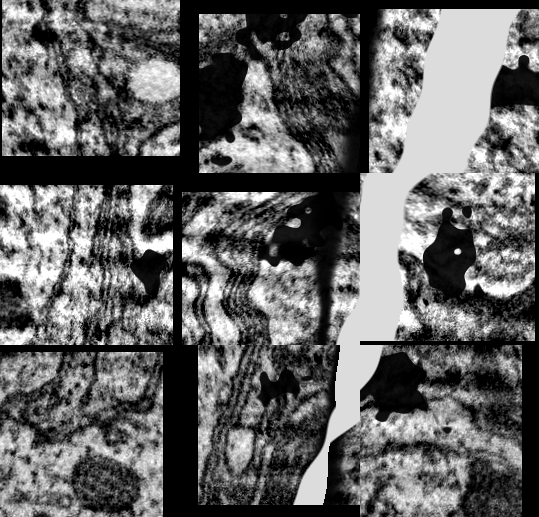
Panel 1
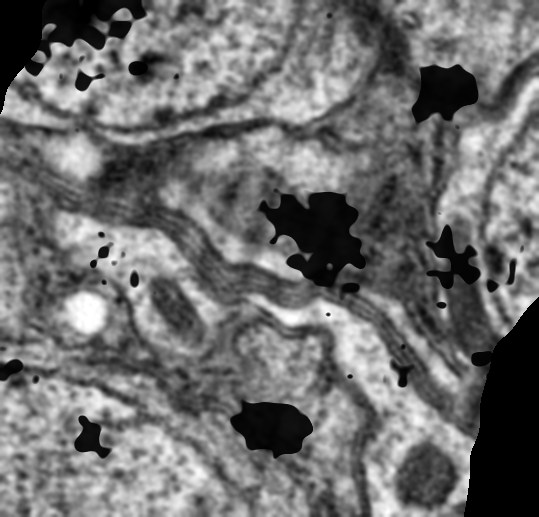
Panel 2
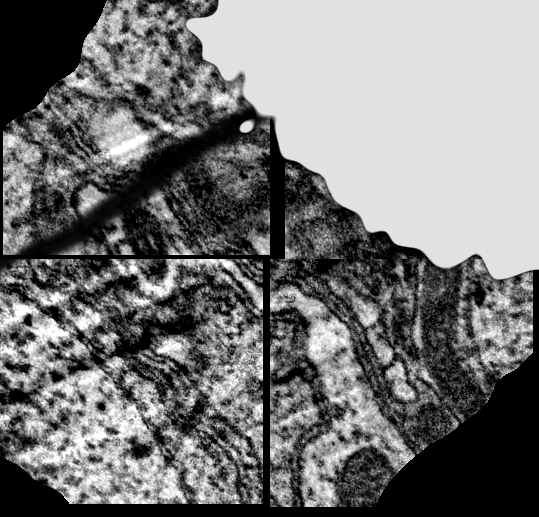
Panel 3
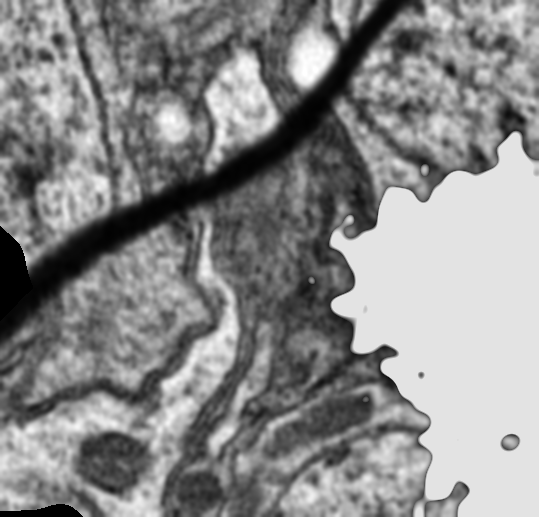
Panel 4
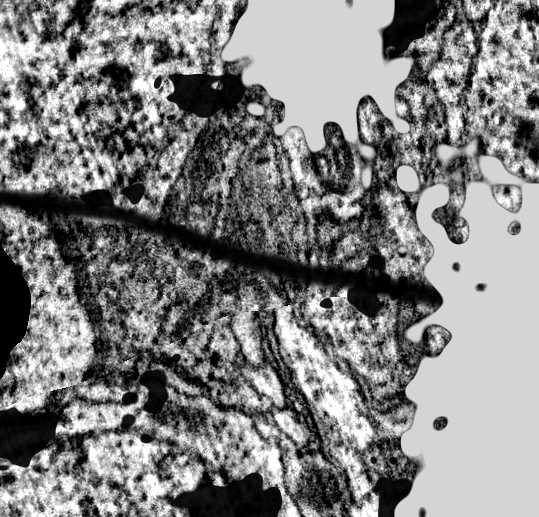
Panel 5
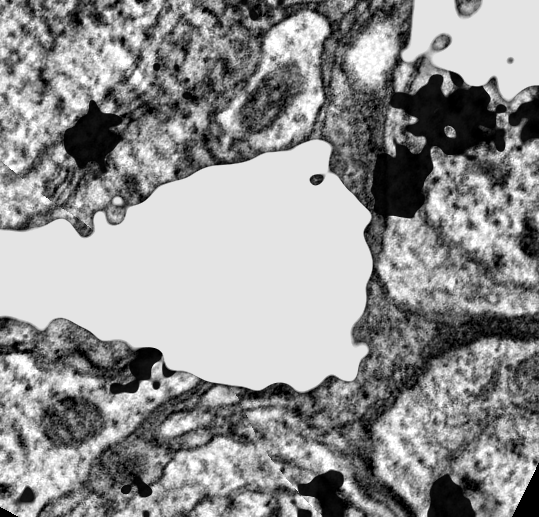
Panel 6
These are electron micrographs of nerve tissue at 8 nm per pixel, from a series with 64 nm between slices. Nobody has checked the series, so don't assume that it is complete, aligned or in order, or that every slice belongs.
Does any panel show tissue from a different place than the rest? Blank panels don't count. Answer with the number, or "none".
none

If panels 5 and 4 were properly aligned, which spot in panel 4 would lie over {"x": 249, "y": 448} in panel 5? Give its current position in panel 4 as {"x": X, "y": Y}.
{"x": 268, "y": 450}

